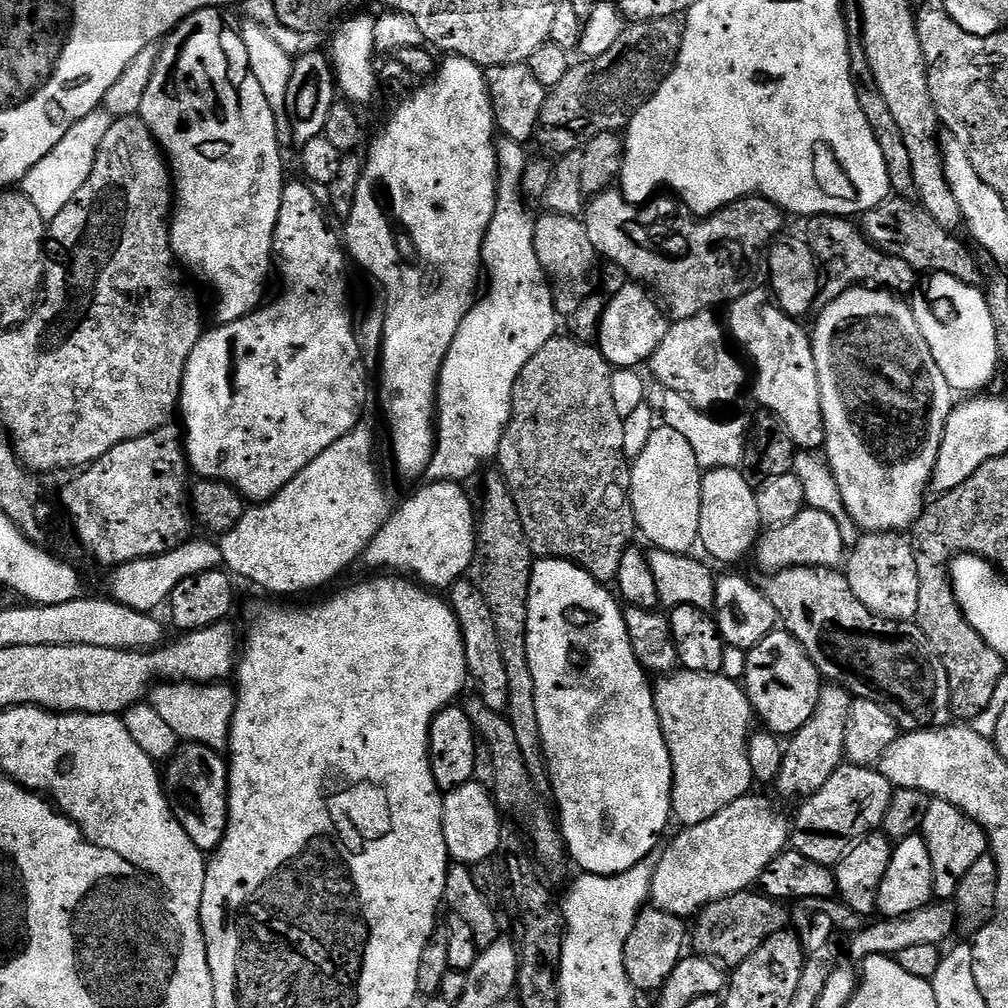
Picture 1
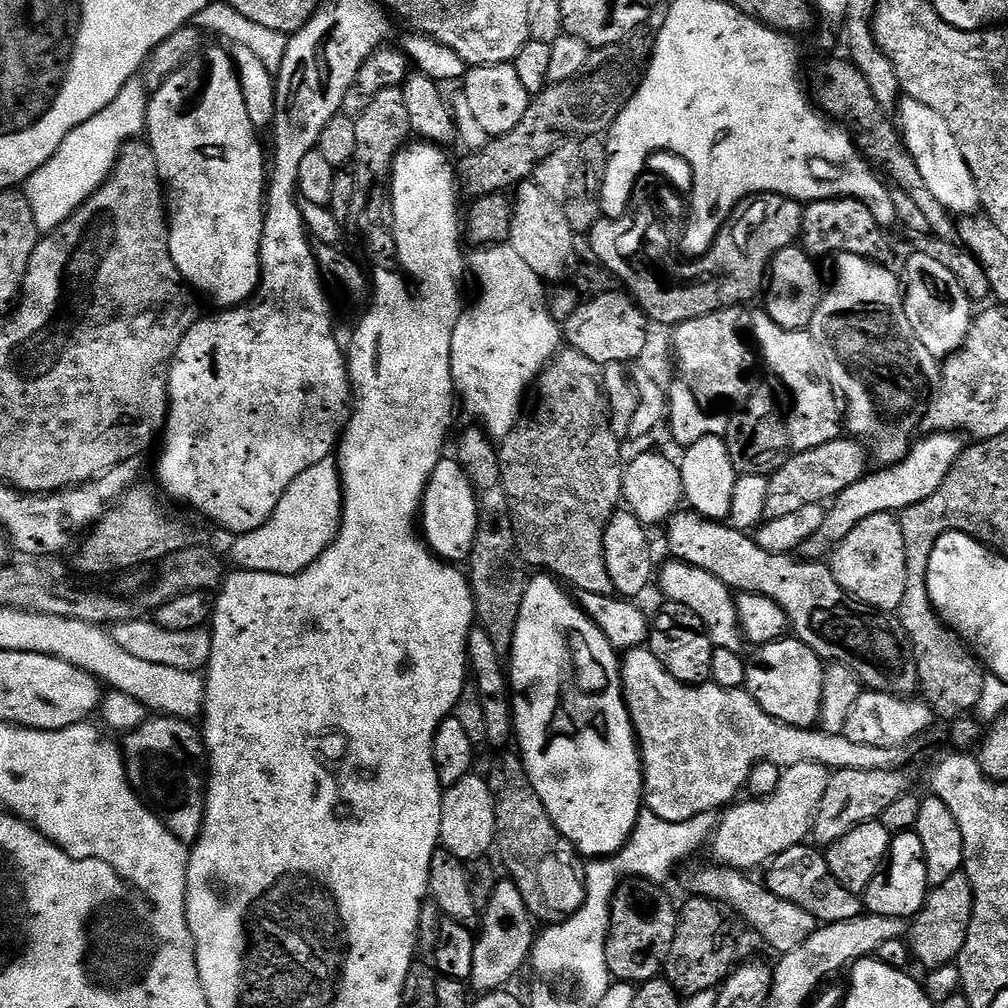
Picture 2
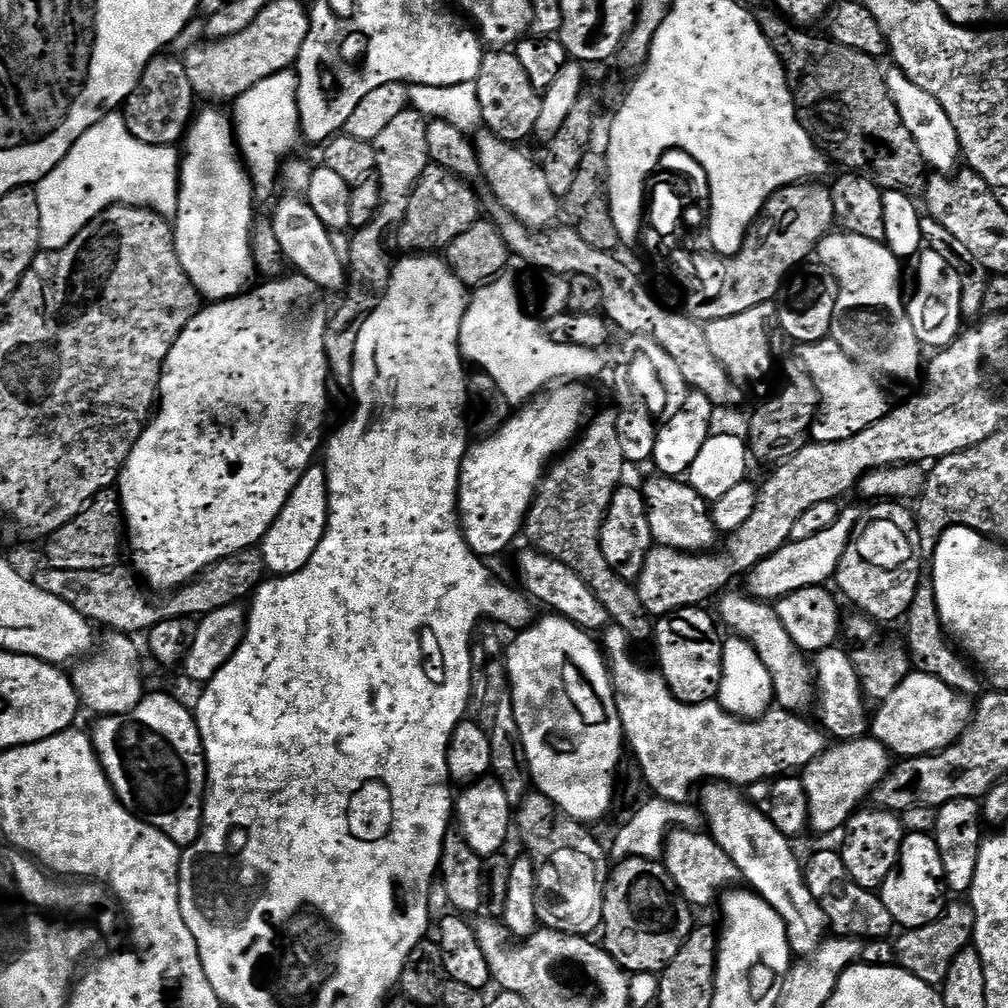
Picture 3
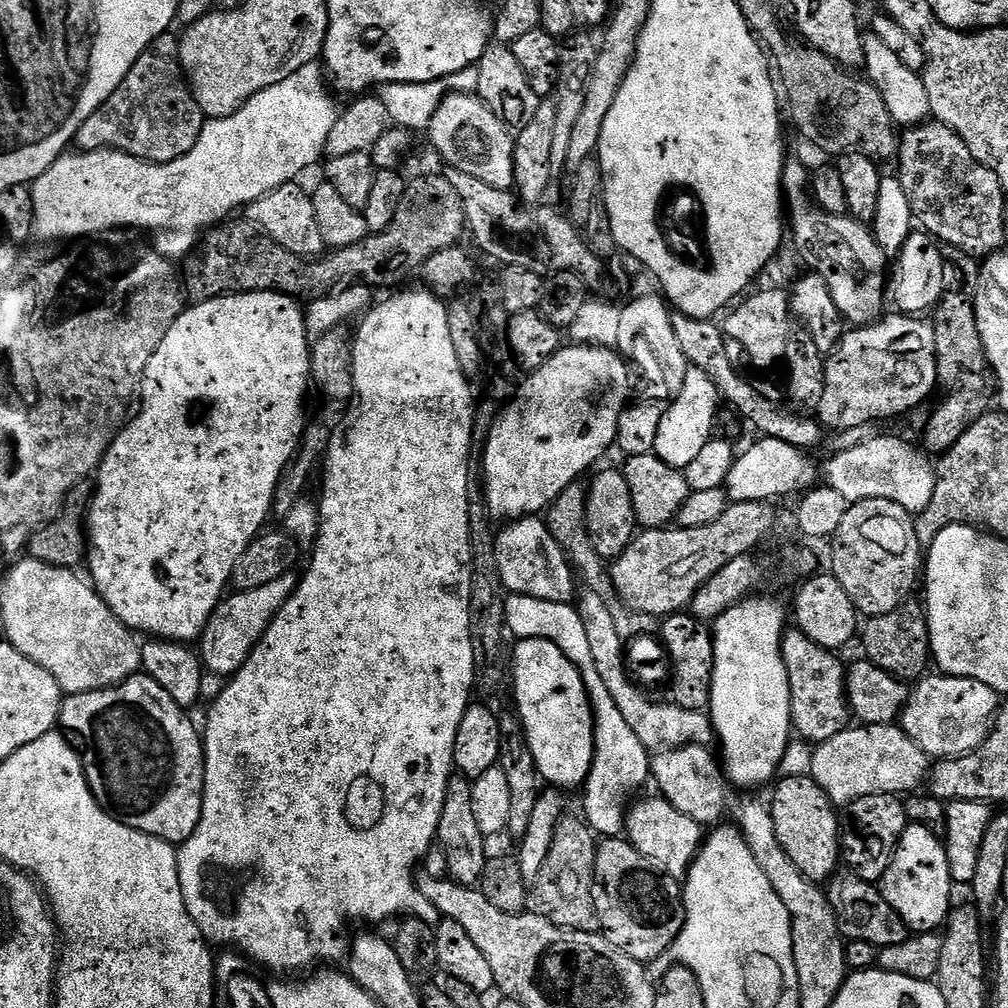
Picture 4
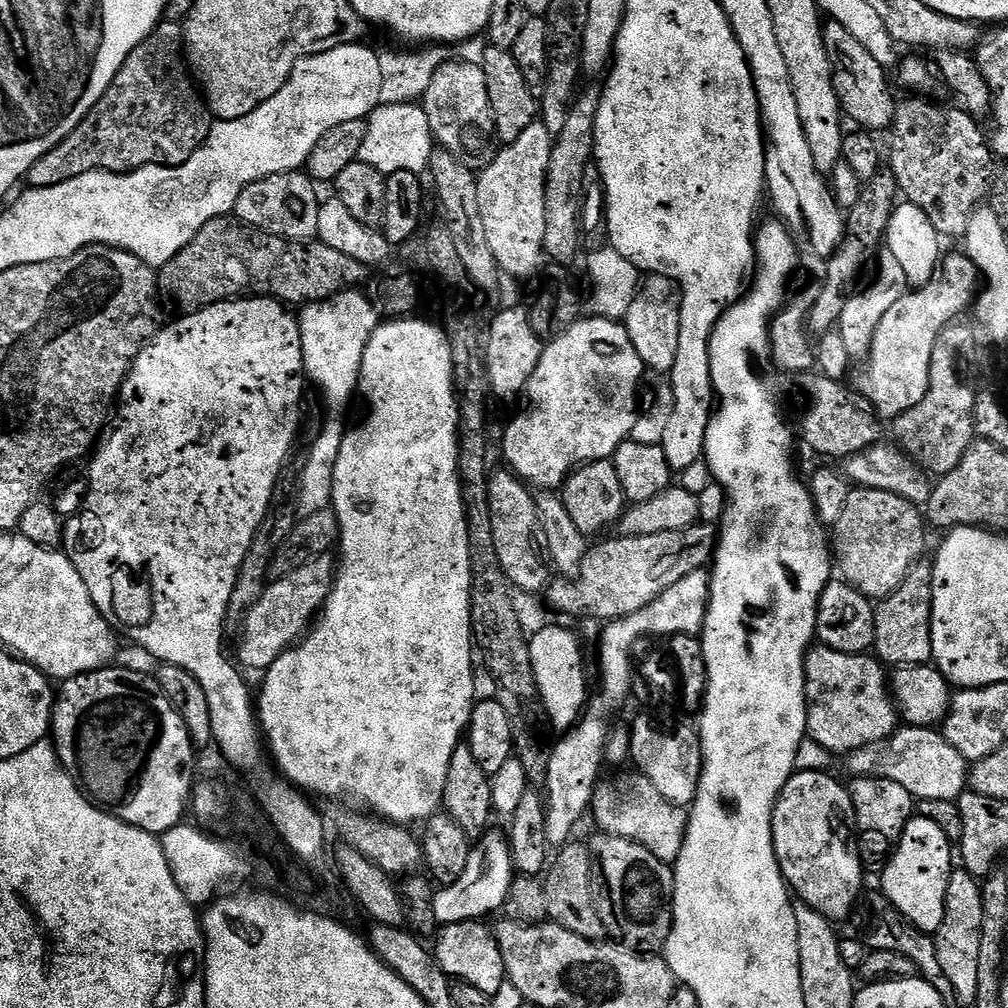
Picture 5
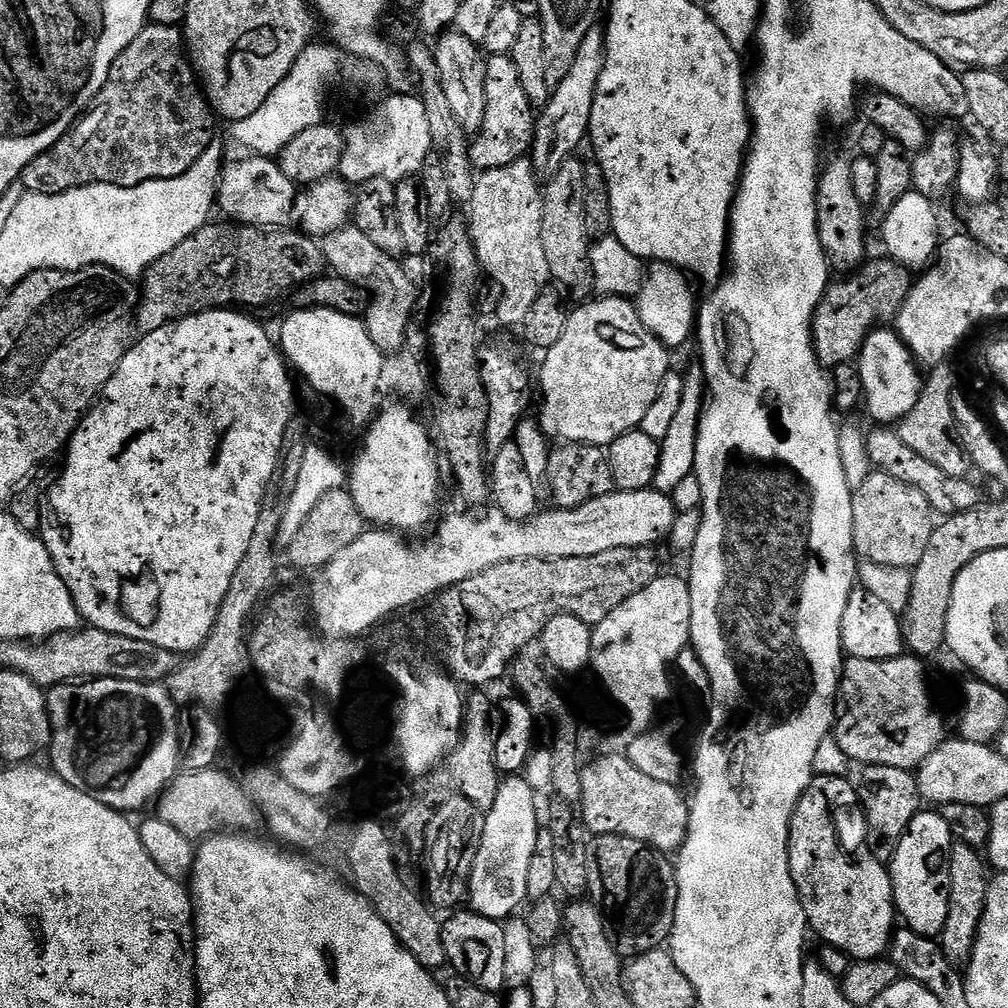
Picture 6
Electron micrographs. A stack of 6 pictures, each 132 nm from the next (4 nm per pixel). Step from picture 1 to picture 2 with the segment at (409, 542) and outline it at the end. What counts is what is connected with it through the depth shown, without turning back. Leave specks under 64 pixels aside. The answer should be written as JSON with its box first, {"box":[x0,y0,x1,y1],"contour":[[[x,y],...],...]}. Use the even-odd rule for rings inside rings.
{"box":[422,458,482,561],"contour":[[[456,458],[441,459],[425,493],[422,505],[422,530],[430,548],[442,560],[467,561],[471,557],[482,531],[482,507],[478,491]]]}

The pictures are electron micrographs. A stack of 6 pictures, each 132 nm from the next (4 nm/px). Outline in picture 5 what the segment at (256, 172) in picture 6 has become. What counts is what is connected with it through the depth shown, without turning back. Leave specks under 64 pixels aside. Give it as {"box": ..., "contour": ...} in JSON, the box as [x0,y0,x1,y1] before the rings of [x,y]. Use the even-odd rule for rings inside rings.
{"box":[234,170,322,241],"contour":[[[304,170],[262,178],[246,186],[246,190],[238,194],[238,202],[234,209],[235,219],[249,224],[251,228],[260,228],[287,240],[315,241],[318,237],[318,210],[322,203],[322,196],[316,193],[316,188],[317,181]]]}

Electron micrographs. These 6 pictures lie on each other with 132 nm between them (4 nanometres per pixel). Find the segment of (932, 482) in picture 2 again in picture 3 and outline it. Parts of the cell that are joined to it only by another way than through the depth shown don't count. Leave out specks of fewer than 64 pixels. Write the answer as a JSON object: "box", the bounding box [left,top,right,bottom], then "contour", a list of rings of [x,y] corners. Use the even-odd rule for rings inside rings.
{"box":[747,507,861,602],"contour":[[[845,507],[834,522],[834,526],[826,526],[826,530],[821,530],[819,534],[814,534],[810,538],[788,540],[776,553],[758,562],[747,573],[747,595],[754,600],[775,602],[803,588],[819,588],[827,585],[835,577],[838,562],[842,562],[842,554],[852,540],[852,533],[856,531],[856,524],[861,515],[861,509]]]}

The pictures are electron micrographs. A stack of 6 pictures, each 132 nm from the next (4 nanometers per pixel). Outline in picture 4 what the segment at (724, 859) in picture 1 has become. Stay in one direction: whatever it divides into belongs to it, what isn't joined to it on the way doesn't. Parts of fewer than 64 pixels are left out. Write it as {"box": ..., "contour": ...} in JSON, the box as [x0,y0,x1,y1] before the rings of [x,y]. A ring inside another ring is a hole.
{"box":[812,724,930,806],"contour":[[[866,724],[849,726],[844,731],[834,734],[826,742],[815,745],[812,754],[813,780],[822,786],[822,790],[832,799],[833,805],[847,806],[858,798],[866,798],[870,794],[912,794],[917,791],[920,783],[930,776],[930,758],[911,738],[904,733],[903,727],[896,724]]]}

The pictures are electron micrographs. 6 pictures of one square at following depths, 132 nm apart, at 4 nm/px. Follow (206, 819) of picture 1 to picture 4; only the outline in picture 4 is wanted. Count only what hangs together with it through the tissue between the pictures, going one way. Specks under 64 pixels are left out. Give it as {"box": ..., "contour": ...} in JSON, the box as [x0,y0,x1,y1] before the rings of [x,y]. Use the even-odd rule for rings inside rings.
{"box":[58,674,206,846],"contour":[[[137,674],[121,684],[111,684],[109,688],[65,695],[58,721],[59,731],[80,756],[88,785],[97,802],[126,826],[173,846],[186,843],[194,834],[202,818],[206,787],[204,741],[197,725],[195,728],[188,716],[189,713],[180,708],[154,678]]]}

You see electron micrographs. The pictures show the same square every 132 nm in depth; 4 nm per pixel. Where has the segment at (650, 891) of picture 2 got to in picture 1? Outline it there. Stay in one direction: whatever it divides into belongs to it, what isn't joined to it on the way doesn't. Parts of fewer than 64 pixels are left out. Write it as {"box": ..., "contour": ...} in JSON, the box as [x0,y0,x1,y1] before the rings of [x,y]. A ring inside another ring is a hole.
{"box":[624,906,689,994],"contour":[[[648,906],[641,910],[637,914],[634,928],[626,940],[624,952],[626,974],[635,991],[640,994],[642,992],[659,993],[666,978],[678,966],[681,956],[685,955],[689,940],[689,925],[681,917],[663,912],[662,909],[655,906]]]}

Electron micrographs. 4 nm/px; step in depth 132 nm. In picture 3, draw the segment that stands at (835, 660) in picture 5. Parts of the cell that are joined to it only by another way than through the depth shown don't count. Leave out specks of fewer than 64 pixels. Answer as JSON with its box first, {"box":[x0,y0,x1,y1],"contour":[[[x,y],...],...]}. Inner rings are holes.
{"box":[718,591,817,714],"contour":[[[729,591],[727,594],[721,595],[720,600],[720,616],[718,612],[718,620],[725,629],[729,628],[729,633],[735,634],[739,639],[745,640],[751,644],[758,658],[762,660],[762,666],[766,666],[766,670],[770,672],[772,679],[772,690],[774,693],[774,700],[777,705],[785,712],[795,712],[797,714],[803,713],[803,708],[813,707],[814,697],[817,695],[816,681],[814,679],[814,668],[810,663],[809,657],[800,651],[796,643],[792,641],[790,636],[786,634],[786,628],[782,626],[782,622],[776,614],[775,607],[771,603],[754,600],[747,595]]]}

